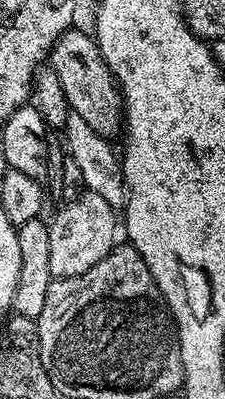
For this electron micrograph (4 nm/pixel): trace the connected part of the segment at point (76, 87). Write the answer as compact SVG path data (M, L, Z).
M79 27L65 29L50 48L48 58L49 68L56 71L56 79L60 79L60 87L64 87L64 95L70 113L80 115L96 135L107 139L121 134L124 129L124 114L122 112L122 90L118 81L112 75L108 63L98 50L98 42L89 32Z

